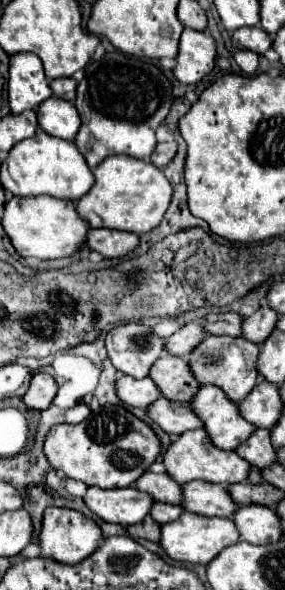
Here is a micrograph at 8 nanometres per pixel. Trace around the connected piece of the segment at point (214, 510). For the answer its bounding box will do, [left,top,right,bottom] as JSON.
[181,480,237,518]

